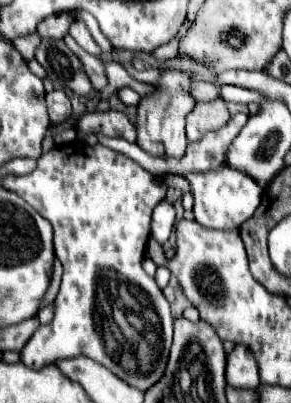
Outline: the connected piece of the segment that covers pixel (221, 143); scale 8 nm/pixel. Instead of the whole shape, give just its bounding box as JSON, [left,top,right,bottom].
[95,114,247,174]

